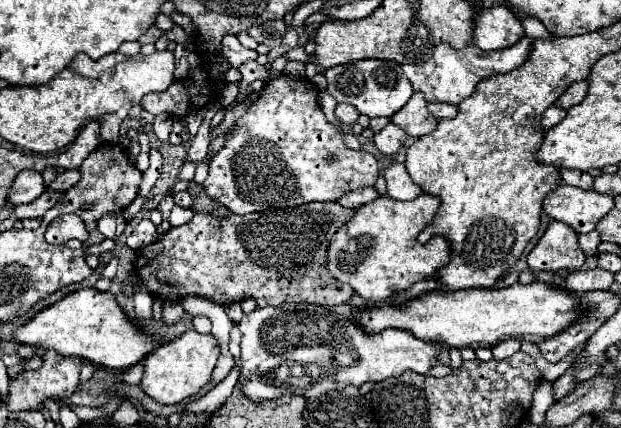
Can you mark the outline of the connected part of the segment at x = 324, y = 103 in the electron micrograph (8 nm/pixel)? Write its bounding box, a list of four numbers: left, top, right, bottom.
[319,90,339,126]

